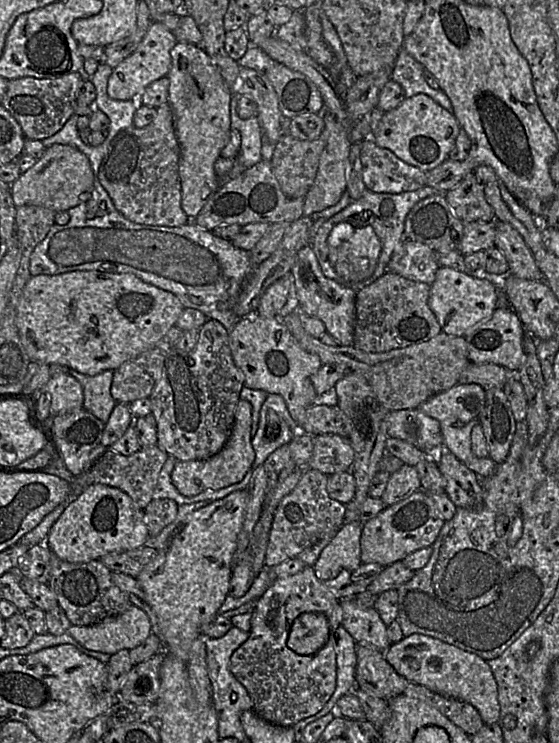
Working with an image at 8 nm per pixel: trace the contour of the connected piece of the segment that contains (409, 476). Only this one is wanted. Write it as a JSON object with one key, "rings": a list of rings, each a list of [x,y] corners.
{"rings":[[[403,465],[399,470],[390,474],[382,501],[386,506],[396,504],[421,489],[416,467]]]}

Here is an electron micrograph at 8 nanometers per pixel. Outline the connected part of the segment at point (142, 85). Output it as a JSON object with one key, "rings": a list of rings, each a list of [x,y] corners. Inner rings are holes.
{"rings":[[[153,21],[137,48],[112,70],[107,84],[109,97],[116,100],[128,100],[133,96],[140,96],[152,82],[166,77],[171,69],[170,51],[177,43],[172,31],[163,23]]]}

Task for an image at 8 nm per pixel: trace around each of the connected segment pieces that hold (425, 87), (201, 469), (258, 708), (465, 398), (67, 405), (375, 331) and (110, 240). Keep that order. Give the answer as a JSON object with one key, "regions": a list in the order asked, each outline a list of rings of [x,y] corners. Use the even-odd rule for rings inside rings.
{"regions":[[[[402,48],[392,65],[391,80],[394,80],[403,88],[406,97],[425,94],[440,106],[452,112],[449,97],[439,88],[431,87],[427,83],[427,75],[430,74],[425,67]]],[[[239,400],[235,409],[232,431],[223,448],[208,459],[178,461],[170,475],[172,484],[181,495],[193,497],[205,491],[219,490],[242,481],[255,460],[251,441],[252,404],[247,400]]],[[[312,567],[294,575],[276,578],[264,594],[255,601],[252,611],[251,628],[248,639],[231,655],[230,671],[234,677],[247,689],[252,701],[253,711],[267,722],[291,727],[297,722],[318,713],[331,698],[336,688],[336,653],[335,634],[342,626],[343,607],[340,600],[319,580]],[[305,612],[321,612],[329,622],[330,641],[312,655],[299,655],[287,647],[287,638],[294,620]]],[[[458,383],[432,396],[419,409],[439,422],[445,450],[454,454],[470,470],[487,479],[495,472],[498,464],[489,457],[475,456],[471,450],[471,432],[473,427],[479,424],[485,400],[486,391],[480,385]]],[[[68,373],[53,374],[44,388],[51,398],[50,415],[56,417],[83,407],[83,388],[80,382]]],[[[386,271],[368,286],[357,290],[353,346],[364,352],[384,353],[426,342],[442,332],[429,306],[430,285]]],[[[95,179],[94,187],[91,193],[91,197],[67,210],[70,219],[67,224],[59,225],[54,224],[49,230],[46,237],[37,244],[30,257],[29,270],[32,276],[36,275],[57,275],[70,271],[101,271],[112,273],[131,273],[139,277],[141,280],[150,283],[162,290],[171,292],[174,294],[183,304],[185,308],[193,308],[201,311],[206,315],[208,319],[213,319],[221,323],[228,331],[230,331],[234,325],[240,320],[240,318],[234,312],[234,306],[239,297],[242,283],[248,277],[248,275],[254,269],[251,263],[250,251],[246,251],[235,247],[231,241],[215,236],[211,231],[203,229],[196,225],[194,222],[188,222],[181,226],[169,227],[169,226],[157,226],[157,225],[145,225],[138,224],[130,221],[124,217],[114,206],[107,191],[101,186],[101,184]]]]}

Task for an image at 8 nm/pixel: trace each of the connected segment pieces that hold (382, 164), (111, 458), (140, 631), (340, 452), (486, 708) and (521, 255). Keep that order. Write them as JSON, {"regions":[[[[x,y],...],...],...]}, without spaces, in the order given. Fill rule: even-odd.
{"regions":[[[[372,138],[361,143],[361,173],[369,191],[398,194],[426,185],[426,172],[405,163],[392,151],[378,146]]],[[[159,445],[141,447],[129,456],[107,449],[89,469],[94,484],[104,484],[118,488],[128,494],[133,502],[144,509],[152,500],[159,473],[168,459],[168,454]]],[[[130,605],[123,613],[103,619],[89,626],[73,626],[66,631],[77,642],[88,650],[112,655],[119,650],[130,650],[142,644],[152,632],[148,615],[140,608]]],[[[321,434],[313,437],[313,452],[308,467],[326,476],[351,472],[354,449],[347,438],[335,434]]],[[[422,634],[404,637],[391,644],[383,654],[394,670],[409,682],[424,686],[443,697],[470,704],[484,724],[499,722],[497,683],[487,661],[477,655]]],[[[495,221],[495,242],[505,256],[509,274],[527,280],[543,280],[533,254],[520,233],[509,223]]]]}

